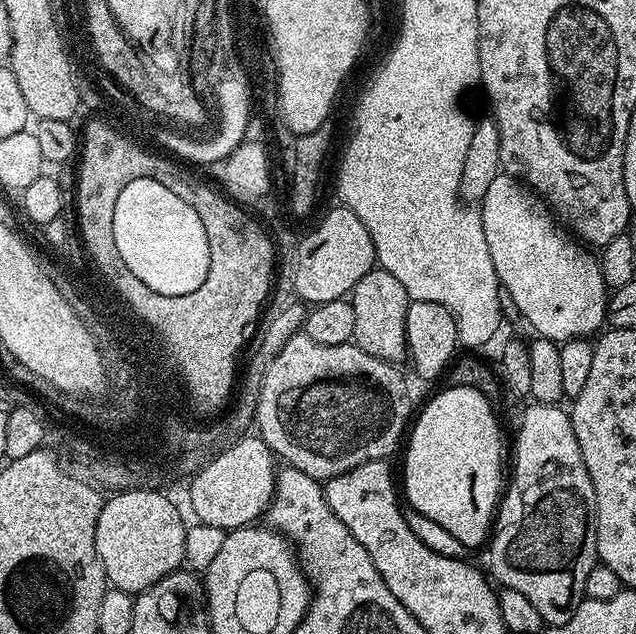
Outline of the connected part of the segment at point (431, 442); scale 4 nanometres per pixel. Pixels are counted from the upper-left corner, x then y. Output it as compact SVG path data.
M448 386L425 404L420 415L415 415L414 425L407 439L409 442L408 455L404 458L403 497L406 502L408 497L409 504L422 517L429 518L436 526L441 526L454 541L461 542L464 546L483 547L489 541L490 531L494 526L494 515L502 498L500 477L503 474L505 477L506 462L504 466L504 454L500 451L500 426L496 423L492 406L493 403L474 388Z

